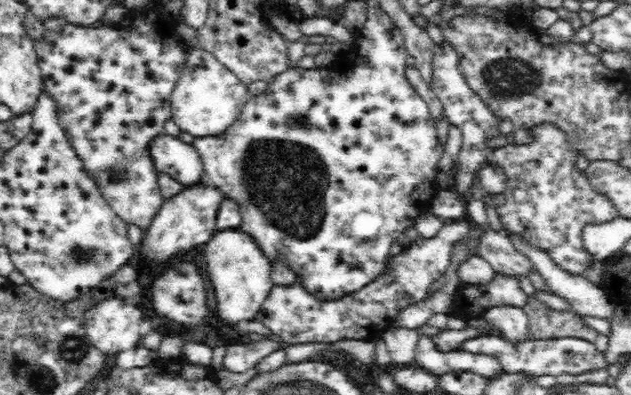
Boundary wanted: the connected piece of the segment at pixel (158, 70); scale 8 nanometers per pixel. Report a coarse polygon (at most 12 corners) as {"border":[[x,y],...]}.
{"border":[[67,24],[36,46],[85,172],[146,230],[164,198],[145,146],[186,52]]}

